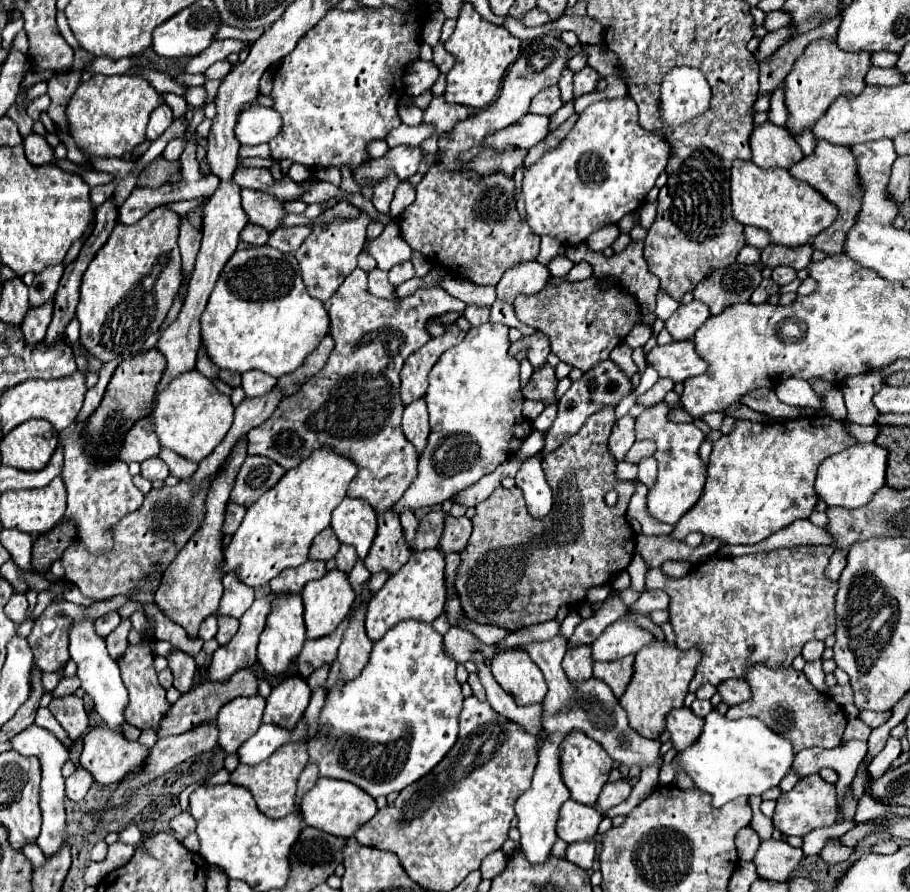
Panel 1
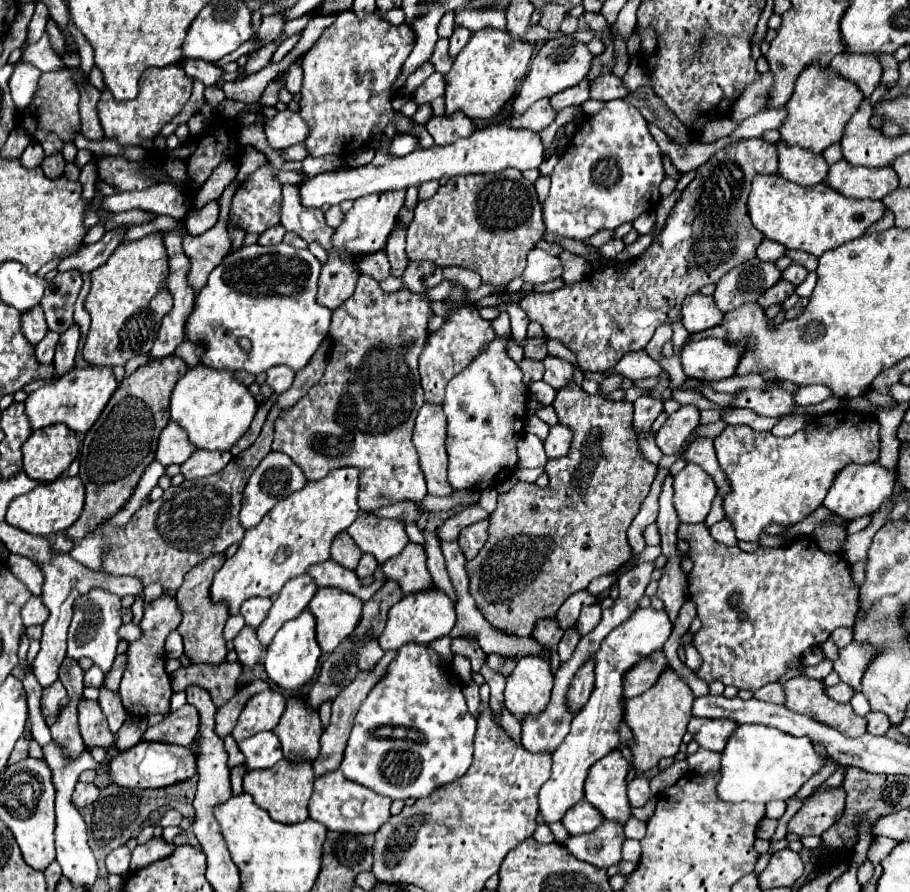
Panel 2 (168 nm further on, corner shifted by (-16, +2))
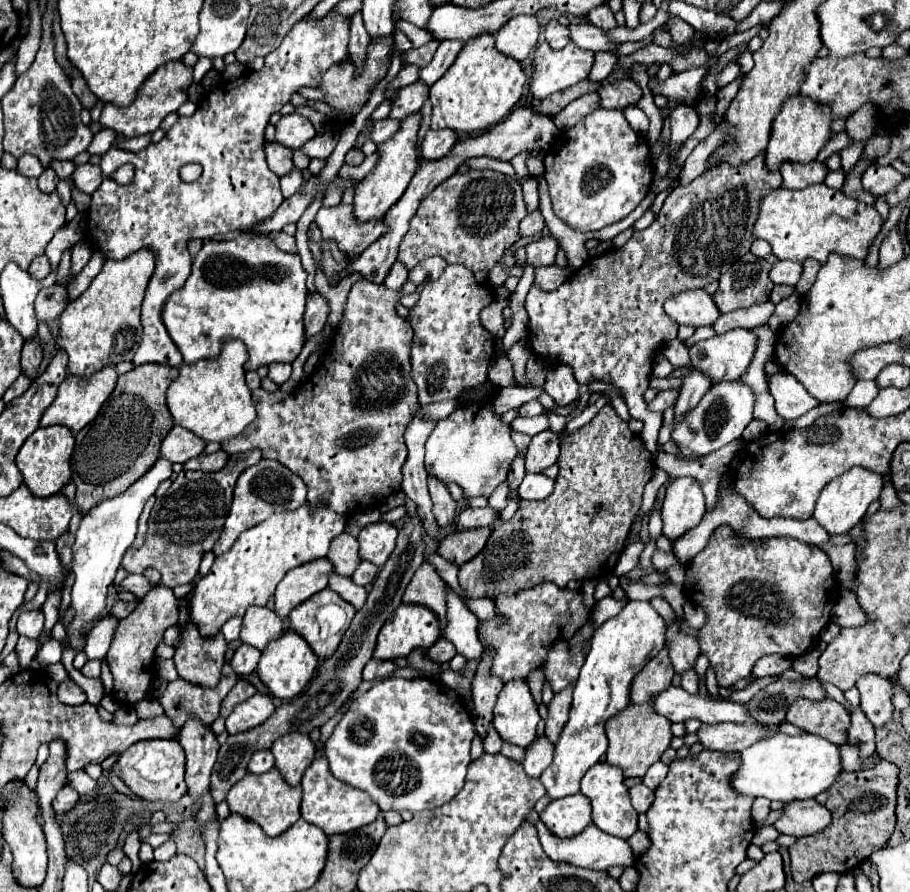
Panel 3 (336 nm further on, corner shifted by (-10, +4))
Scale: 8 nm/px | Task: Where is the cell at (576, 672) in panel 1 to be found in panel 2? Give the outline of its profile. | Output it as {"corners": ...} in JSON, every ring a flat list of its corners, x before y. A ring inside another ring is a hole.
{"corners":[[594,660,584,662,584,666,576,672,572,686,568,690,568,706,572,712,578,712,584,702,588,700,588,696,592,694,592,684,594,684,594,676,592,676,592,668,594,668]]}

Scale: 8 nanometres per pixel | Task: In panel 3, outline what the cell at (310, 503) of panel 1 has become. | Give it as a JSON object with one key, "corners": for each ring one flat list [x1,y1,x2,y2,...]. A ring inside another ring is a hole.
{"corners":[[304,504,294,512,274,514,266,522,240,534,238,542,214,560,208,576,200,578,190,594,190,622,202,638,210,638,232,616,244,616,248,606,266,606,274,596,278,582,288,570,328,554,334,536,344,532,346,516,334,514,330,508,318,508,314,514]]}

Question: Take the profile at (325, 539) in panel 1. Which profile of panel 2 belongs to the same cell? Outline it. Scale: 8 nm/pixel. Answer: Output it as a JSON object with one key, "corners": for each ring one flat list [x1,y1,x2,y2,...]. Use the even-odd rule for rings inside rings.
{"corners":[[342,532,340,536,336,536,336,540,332,542,332,548,330,548,330,558,334,562,338,562,340,566,348,568,348,570,354,570,358,566,358,560,360,560,362,552,360,548,356,548,356,544,352,542,352,538,348,536,348,532]]}

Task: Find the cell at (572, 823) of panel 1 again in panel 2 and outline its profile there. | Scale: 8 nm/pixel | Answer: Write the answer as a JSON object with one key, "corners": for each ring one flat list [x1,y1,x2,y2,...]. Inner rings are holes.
{"corners":[[586,800,578,802,576,806,572,806,572,808,564,814,564,818,562,818,564,828,566,828,572,836,592,832,592,830,598,828,602,822,604,822,604,816,600,816,600,812,598,812,592,804,588,804]]}

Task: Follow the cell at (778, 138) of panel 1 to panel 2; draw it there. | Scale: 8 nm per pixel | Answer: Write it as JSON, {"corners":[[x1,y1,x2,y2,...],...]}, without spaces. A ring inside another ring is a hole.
{"corners":[[776,142,778,148,778,174,800,186,812,186,824,180,828,164,820,154,804,150,800,146,788,146,786,142]]}

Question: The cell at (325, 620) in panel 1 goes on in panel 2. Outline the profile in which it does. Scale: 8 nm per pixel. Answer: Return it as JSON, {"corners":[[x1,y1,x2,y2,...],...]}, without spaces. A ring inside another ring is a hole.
{"corners":[[318,588,308,608,316,618,316,640,324,652,332,652,354,632,362,604,358,596,340,588]]}

